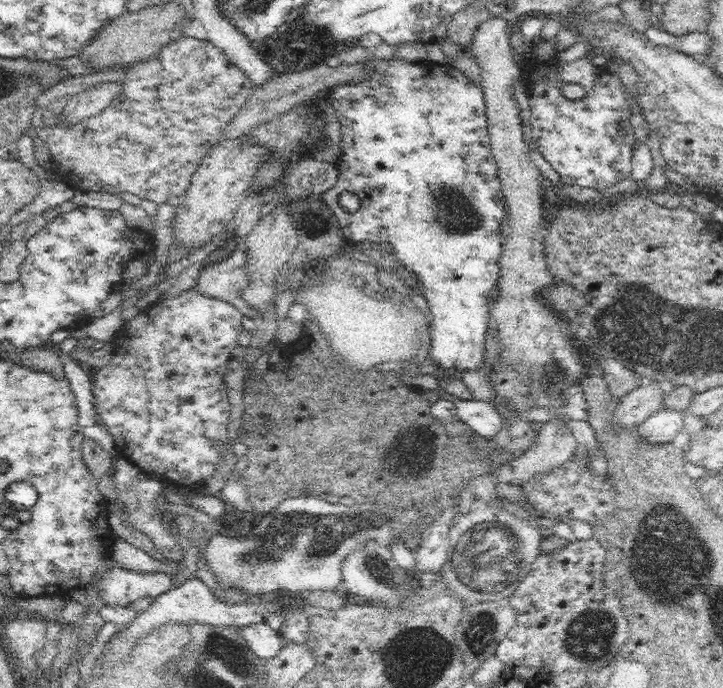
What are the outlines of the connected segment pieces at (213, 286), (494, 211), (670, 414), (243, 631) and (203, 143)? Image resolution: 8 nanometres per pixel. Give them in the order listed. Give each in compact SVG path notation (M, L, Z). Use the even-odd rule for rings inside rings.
M236 246L226 260L214 263L207 262L202 266L196 288L204 296L225 300L233 304L243 316L248 316L260 323L265 314L248 305L242 299L242 290L248 288L250 275L246 273L248 253L243 246Z
M375 52L368 65L372 73L368 80L356 82L356 84L336 86L328 93L328 102L331 104L332 110L336 112L340 125L342 125L342 140L339 144L341 146L341 156L337 159L336 168L339 172L337 184L331 190L324 192L321 195L321 199L336 215L344 234L350 242L361 244L364 240L367 240L372 246L377 246L381 242L389 242L393 246L396 260L403 264L406 270L416 274L433 316L430 328L432 343L429 348L428 358L435 361L441 369L443 368L444 380L448 381L450 376L458 377L459 372L464 369L477 370L482 364L485 354L486 333L491 322L488 295L500 278L498 262L500 262L503 245L498 239L500 236L498 232L502 220L507 215L507 206L488 136L489 125L484 102L484 90L481 82L472 82L468 76L464 75L464 72L460 72L458 68L454 68L449 64L440 65L427 60L411 63L408 60L399 60L396 57L391 60L384 60L379 52ZM344 192L351 192L360 199L360 208L356 212L346 212L340 207L340 196Z
M660 408L639 426L640 439L650 443L671 442L683 430L682 417L679 411Z
M258 622L252 626L238 626L238 629L246 644L264 662L273 660L272 658L278 656L278 652L282 650L281 635L266 622Z
M187 35L162 48L161 52L154 54L150 59L124 67L124 71L126 72L126 80L123 83L122 92L97 116L90 118L88 121L80 122L80 125L75 126L69 125L66 127L62 123L56 122L53 127L44 126L43 128L37 128L37 134L49 146L50 153L54 157L53 171L56 176L75 191L93 191L116 195L120 192L127 192L140 197L142 200L153 201L158 205L168 203L172 196L182 197L188 191L192 175L197 171L202 159L212 146L218 144L219 139L223 138L222 132L226 130L226 127L229 126L234 116L237 116L242 106L246 104L246 100L250 98L254 87L252 81L244 75L244 72L238 69L238 65L234 65L234 63L228 61L228 57L216 46L212 45L209 41L197 40L197 38L188 37Z

